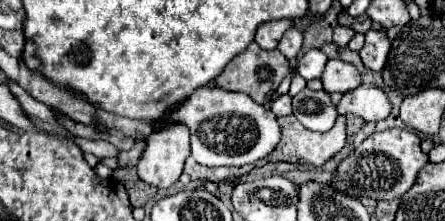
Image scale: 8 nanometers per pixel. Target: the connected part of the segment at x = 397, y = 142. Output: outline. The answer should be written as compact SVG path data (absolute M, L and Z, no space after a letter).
M389 128L365 138L349 158L343 158L331 178L331 186L351 198L373 198L373 200L395 200L401 198L415 182L419 170L429 162L427 154L421 152L421 138L409 128Z

